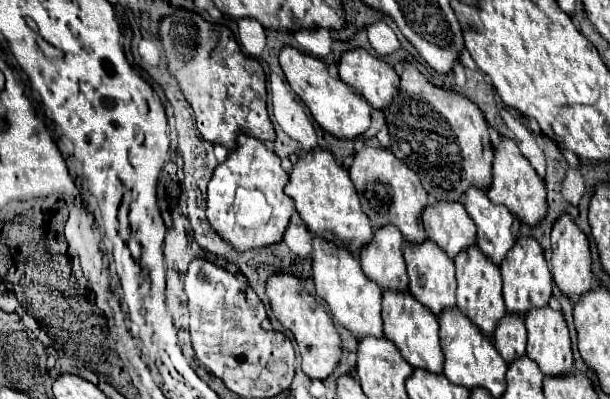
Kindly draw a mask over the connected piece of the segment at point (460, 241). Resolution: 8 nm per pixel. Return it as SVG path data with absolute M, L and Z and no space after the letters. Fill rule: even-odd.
M438 202L422 212L426 238L438 244L450 260L476 244L476 226L460 202Z

